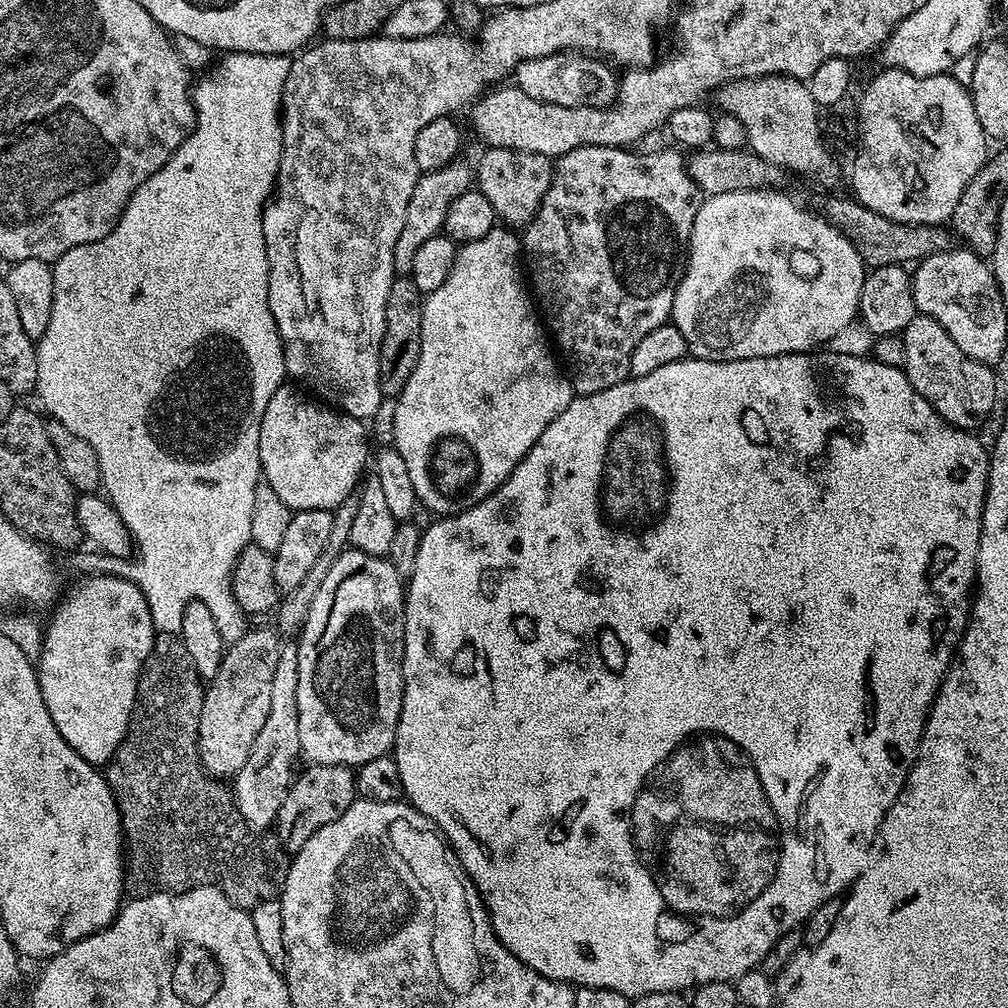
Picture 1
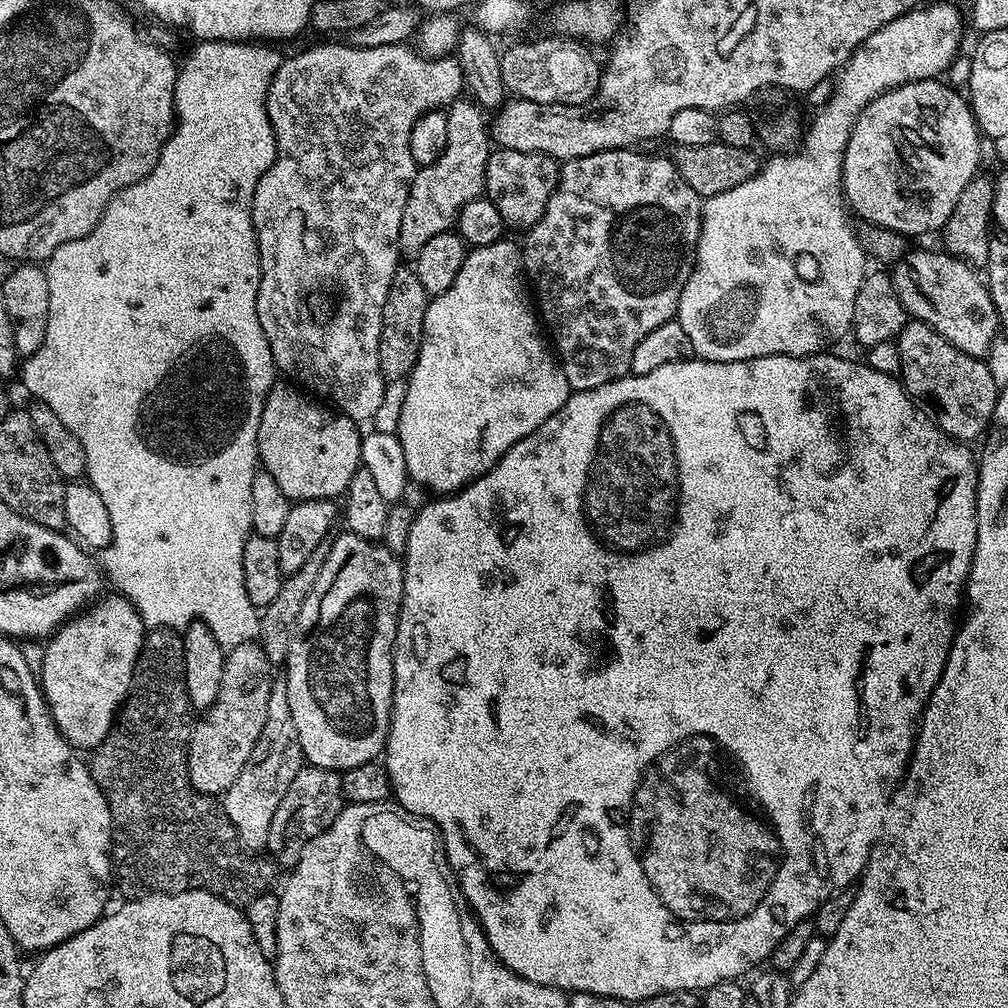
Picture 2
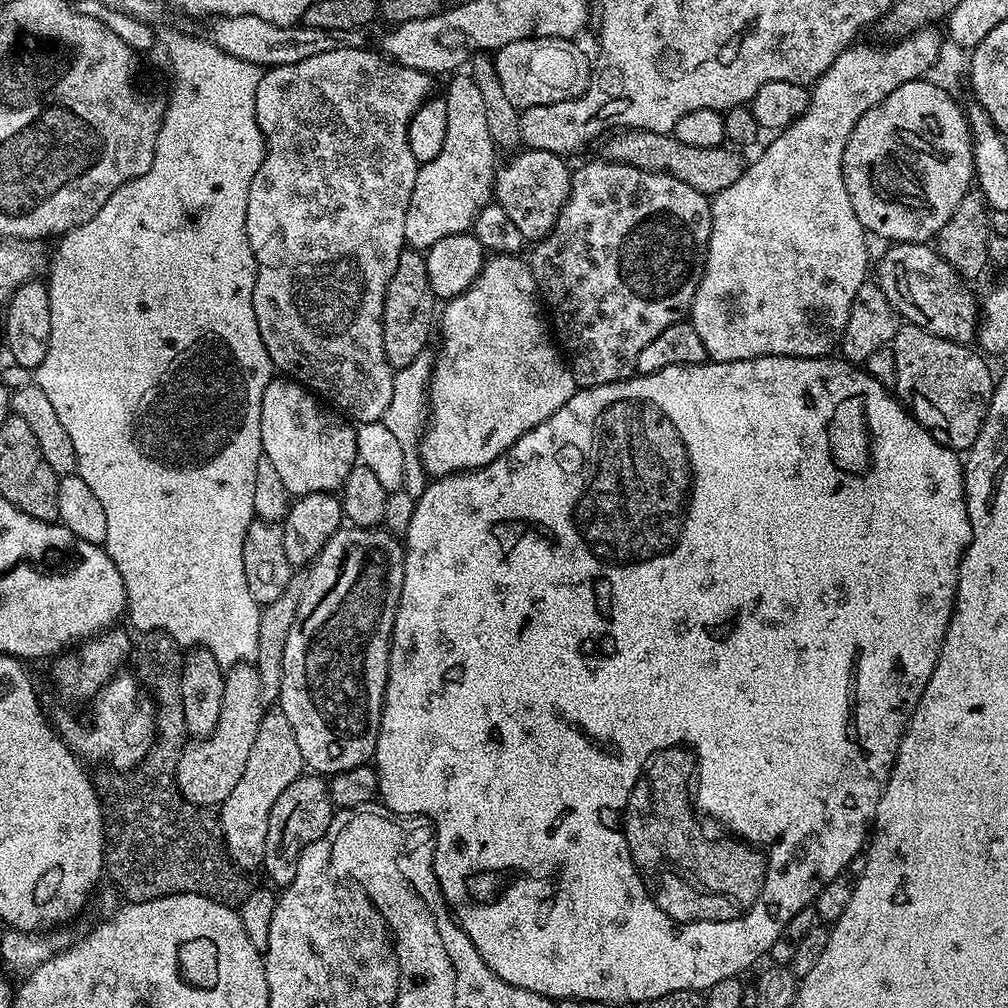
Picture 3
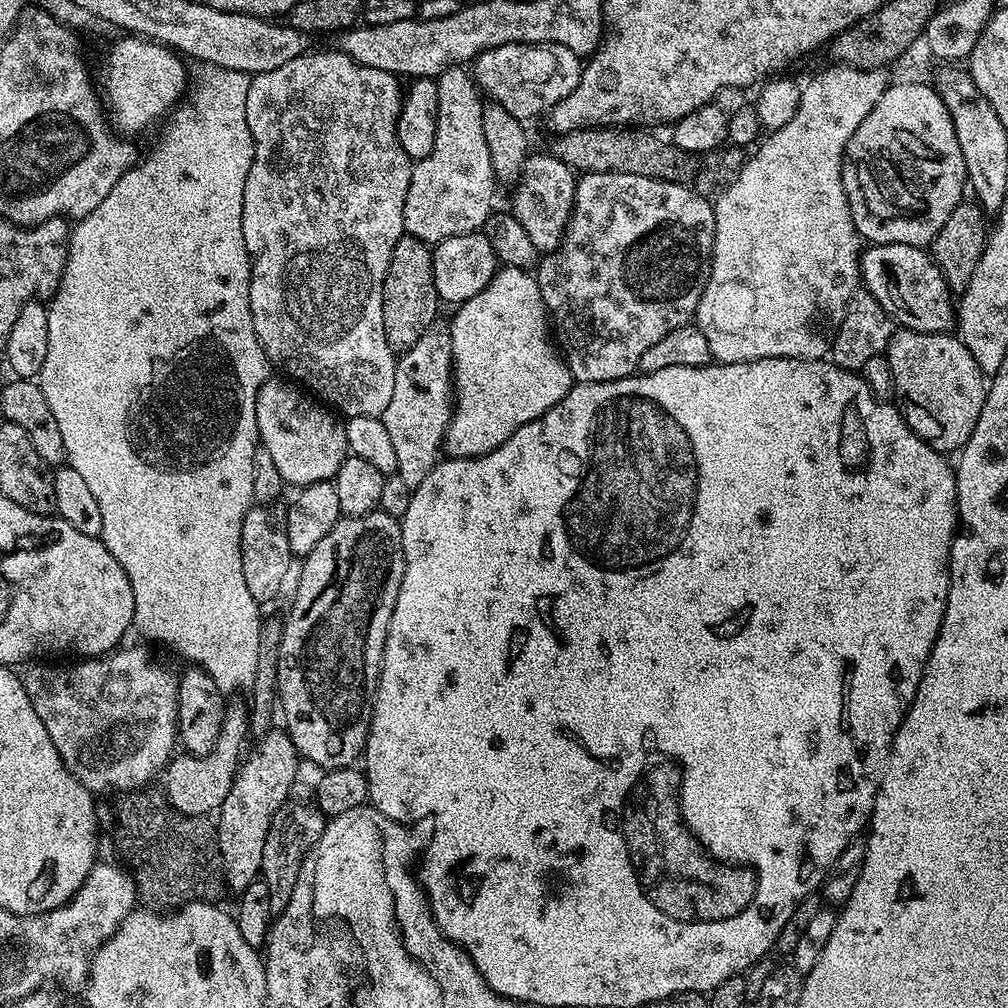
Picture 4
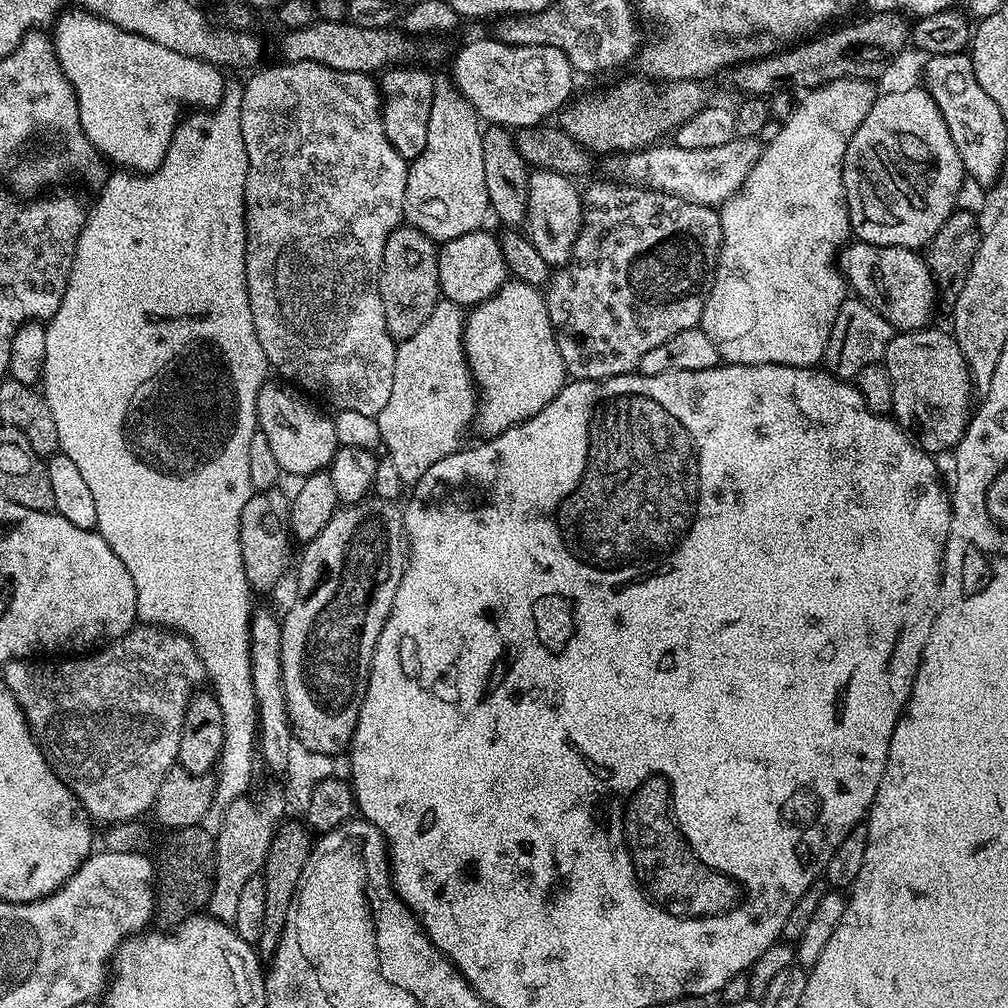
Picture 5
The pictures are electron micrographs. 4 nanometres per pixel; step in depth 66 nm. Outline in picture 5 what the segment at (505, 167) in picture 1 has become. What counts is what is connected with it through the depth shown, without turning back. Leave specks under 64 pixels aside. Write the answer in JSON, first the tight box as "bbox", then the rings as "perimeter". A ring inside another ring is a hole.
{"bbox":[528,168,584,269],"perimeter":[[[545,168],[533,171],[528,177],[528,241],[546,258],[553,269],[562,268],[572,258],[574,242],[584,221],[584,202],[581,189],[576,189],[573,177],[563,176]]]}

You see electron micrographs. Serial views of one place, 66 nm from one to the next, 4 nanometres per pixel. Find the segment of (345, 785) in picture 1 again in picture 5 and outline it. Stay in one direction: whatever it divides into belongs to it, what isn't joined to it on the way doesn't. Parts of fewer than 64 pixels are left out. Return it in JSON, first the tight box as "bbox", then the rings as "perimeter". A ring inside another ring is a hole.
{"bbox":[254,818,314,961],"perimeter":[[[288,818],[277,827],[272,835],[270,850],[266,854],[262,875],[266,882],[266,914],[262,921],[262,938],[254,945],[261,961],[271,961],[278,950],[278,942],[282,938],[282,930],[286,926],[286,914],[290,914],[290,902],[298,890],[298,882],[302,878],[304,863],[314,843],[309,829],[299,819]]]}

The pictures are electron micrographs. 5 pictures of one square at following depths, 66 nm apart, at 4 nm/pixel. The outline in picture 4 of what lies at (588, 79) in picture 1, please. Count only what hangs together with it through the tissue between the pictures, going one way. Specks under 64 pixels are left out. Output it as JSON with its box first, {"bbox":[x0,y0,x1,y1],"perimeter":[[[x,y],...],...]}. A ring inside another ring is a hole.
{"bbox":[470,44,582,122],"perimeter":[[[507,44],[498,46],[480,53],[471,65],[470,72],[476,84],[485,97],[491,98],[495,103],[501,104],[505,110],[518,118],[521,122],[528,122],[531,116],[539,112],[547,113],[574,86],[578,86],[580,73],[582,71],[582,60],[574,54],[574,50],[566,50],[566,46],[557,44]]]}

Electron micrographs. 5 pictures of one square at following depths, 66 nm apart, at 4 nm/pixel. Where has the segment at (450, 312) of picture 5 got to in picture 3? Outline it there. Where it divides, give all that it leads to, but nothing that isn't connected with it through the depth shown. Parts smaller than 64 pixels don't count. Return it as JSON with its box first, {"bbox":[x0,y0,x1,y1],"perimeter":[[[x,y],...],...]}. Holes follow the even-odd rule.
{"bbox":[383,351,433,498],"perimeter":[[[427,351],[418,354],[410,366],[399,369],[392,378],[390,406],[386,406],[383,423],[386,430],[391,430],[395,440],[402,445],[406,454],[406,478],[403,491],[419,498],[426,487],[426,473],[420,465],[420,439],[428,422],[428,385],[432,383],[433,357]]]}

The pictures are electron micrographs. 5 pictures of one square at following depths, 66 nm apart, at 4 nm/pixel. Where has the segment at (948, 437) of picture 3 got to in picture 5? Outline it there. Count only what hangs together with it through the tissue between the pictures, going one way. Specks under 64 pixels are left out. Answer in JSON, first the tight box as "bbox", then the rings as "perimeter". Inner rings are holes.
{"bbox":[884,326,974,454],"perimeter":[[[933,326],[919,330],[904,330],[893,335],[886,346],[884,368],[890,374],[894,390],[891,415],[901,428],[914,437],[917,444],[929,454],[955,449],[968,428],[974,408],[972,379],[951,331],[939,332]]]}

